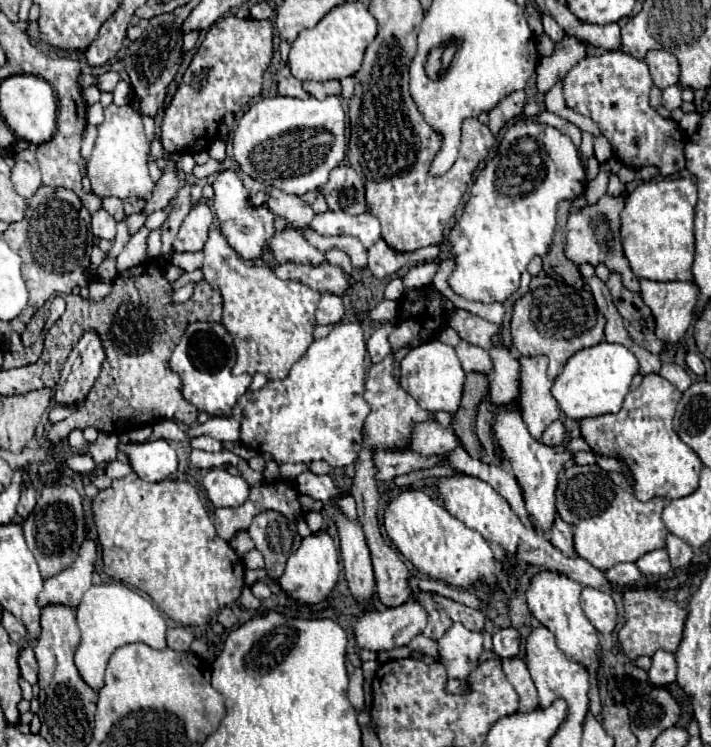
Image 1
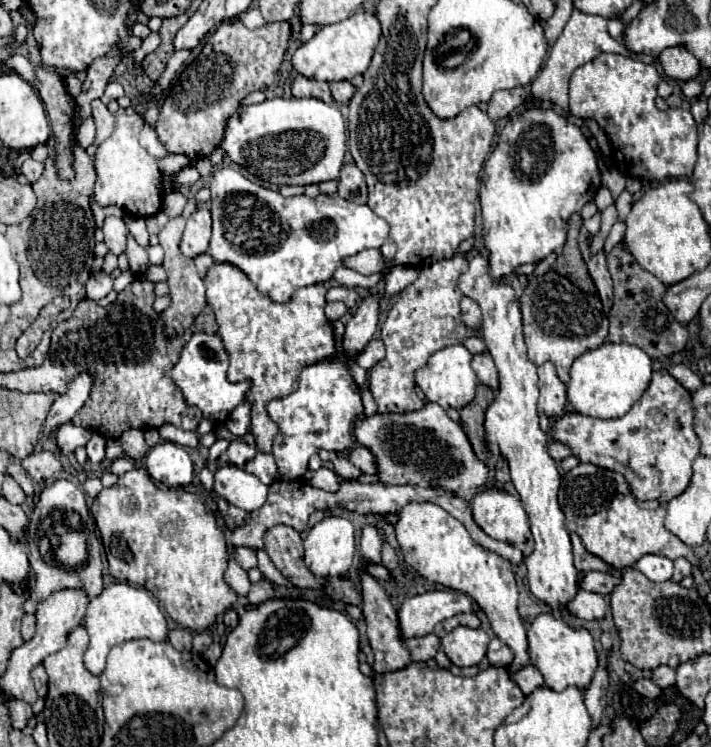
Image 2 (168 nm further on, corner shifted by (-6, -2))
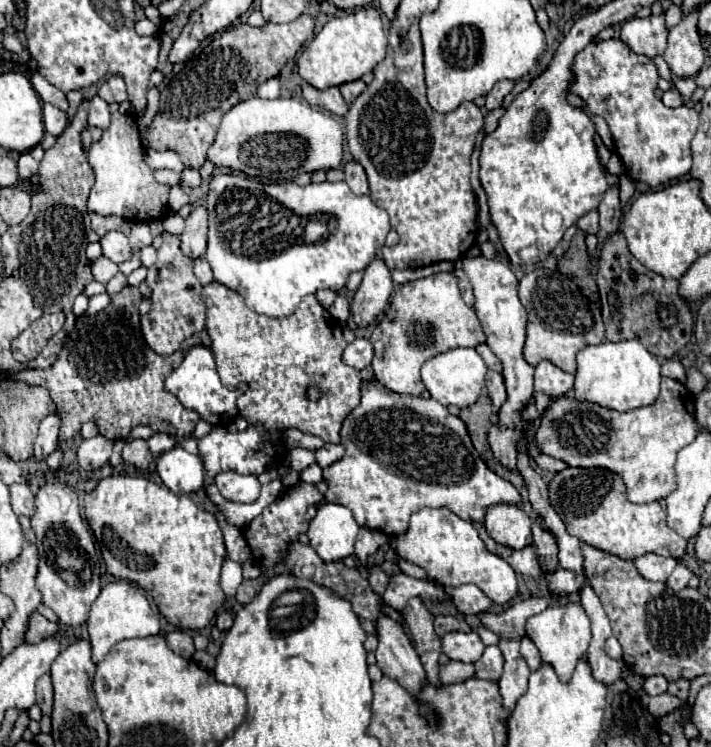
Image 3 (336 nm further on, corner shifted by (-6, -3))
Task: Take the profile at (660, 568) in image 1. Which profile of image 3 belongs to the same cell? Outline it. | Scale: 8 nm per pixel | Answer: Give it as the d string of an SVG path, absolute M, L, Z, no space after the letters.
M646 553L646 555L638 557L634 561L634 565L636 565L638 573L644 579L648 579L648 581L666 581L670 577L670 573L674 571L674 567L678 565L678 561L672 559L672 557L664 559L664 557L658 557L654 553Z

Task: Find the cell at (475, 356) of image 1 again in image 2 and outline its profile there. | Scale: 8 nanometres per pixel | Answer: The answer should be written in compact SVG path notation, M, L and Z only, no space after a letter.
M476 354L472 360L472 368L482 384L492 388L494 392L498 390L498 370L496 370L490 354Z

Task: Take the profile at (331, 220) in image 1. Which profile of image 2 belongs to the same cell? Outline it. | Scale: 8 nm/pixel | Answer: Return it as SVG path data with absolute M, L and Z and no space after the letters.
M220 168L210 180L212 192L212 240L208 254L216 264L234 264L242 270L248 280L274 302L286 302L298 288L328 282L336 268L350 258L368 248L380 248L388 238L388 224L378 214L374 214L366 204L354 204L342 200L336 194L318 194L316 198L292 196L284 198L278 190L264 188L250 182L246 176L232 168Z

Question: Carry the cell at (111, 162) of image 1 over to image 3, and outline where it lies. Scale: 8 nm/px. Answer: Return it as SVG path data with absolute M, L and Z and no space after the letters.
M112 115L112 125L102 133L102 139L88 149L88 161L96 173L96 183L88 199L90 213L122 215L128 221L156 221L166 213L170 187L160 185L152 175L154 171L144 163L140 133L132 115Z

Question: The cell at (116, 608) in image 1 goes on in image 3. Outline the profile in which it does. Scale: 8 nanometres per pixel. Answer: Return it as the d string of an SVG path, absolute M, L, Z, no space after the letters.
M114 581L108 583L98 599L94 601L88 617L88 633L90 633L90 643L92 643L92 661L100 663L106 653L110 651L112 645L118 641L130 639L130 637L148 637L148 635L158 635L160 633L160 619L150 607L150 601L146 595L138 589L132 587L134 583L130 581Z

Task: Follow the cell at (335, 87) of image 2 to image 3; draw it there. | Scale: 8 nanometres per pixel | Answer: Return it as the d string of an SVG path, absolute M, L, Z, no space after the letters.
M350 81L350 83L342 83L338 89L340 89L344 101L346 101L346 103L352 103L352 101L362 93L364 87L366 87L364 81Z

